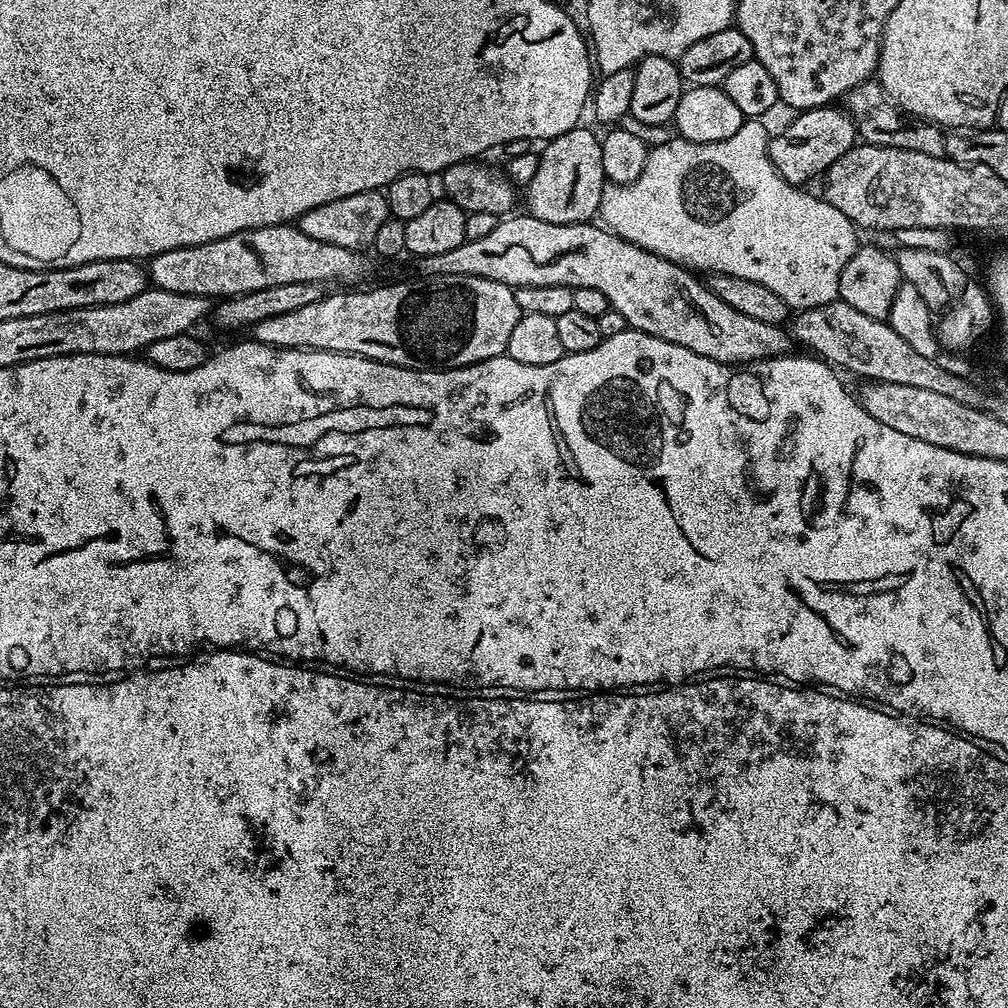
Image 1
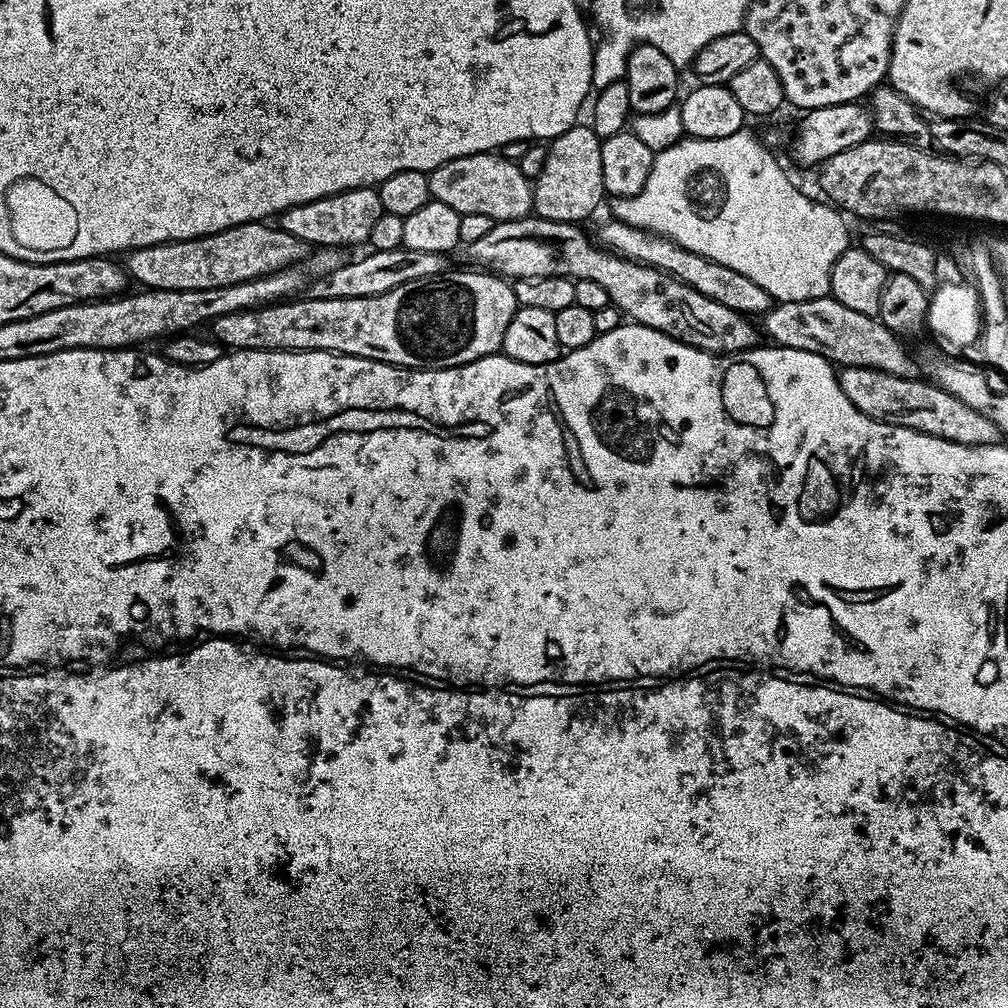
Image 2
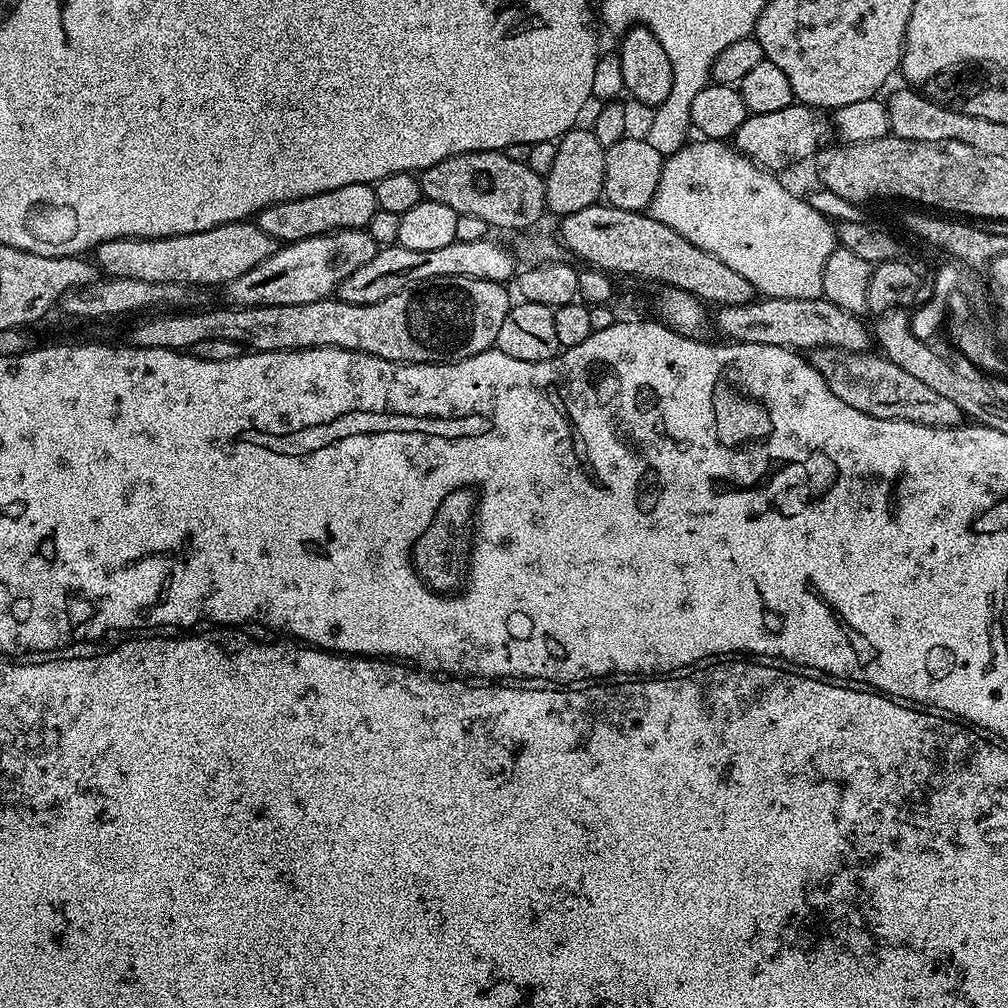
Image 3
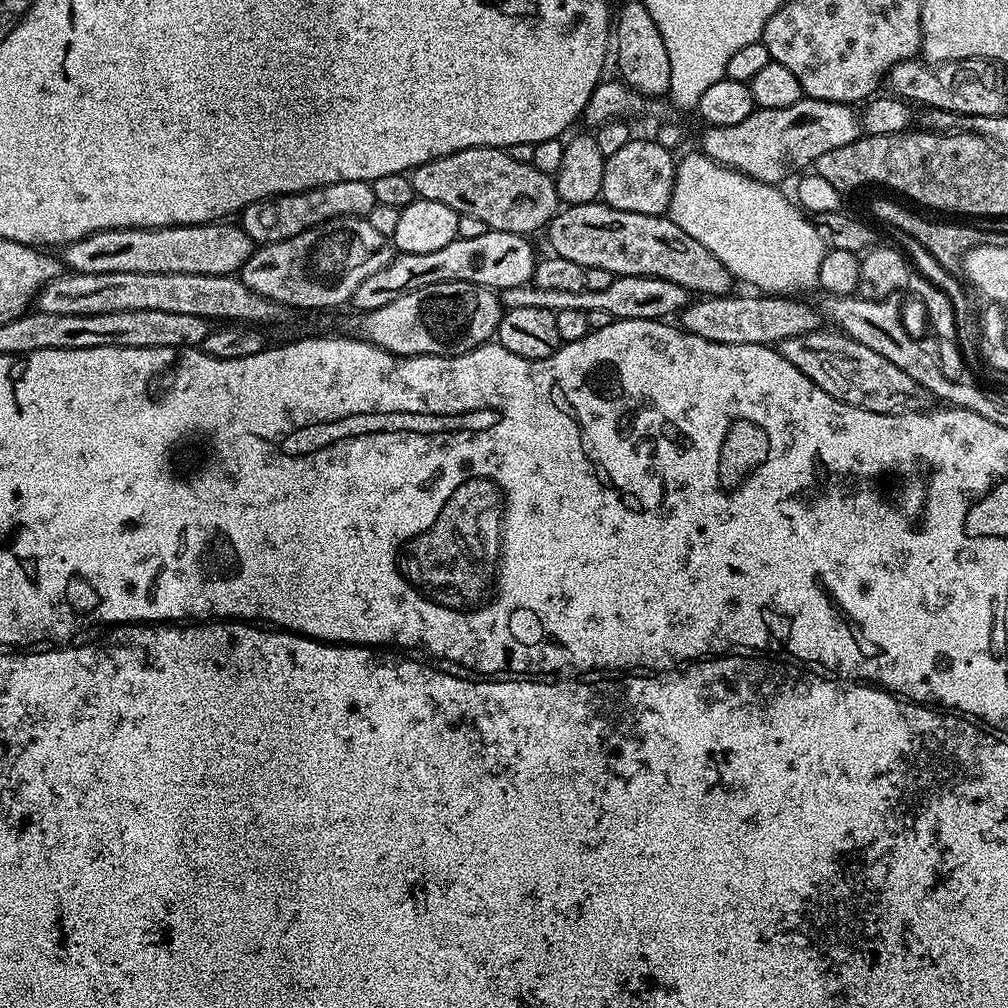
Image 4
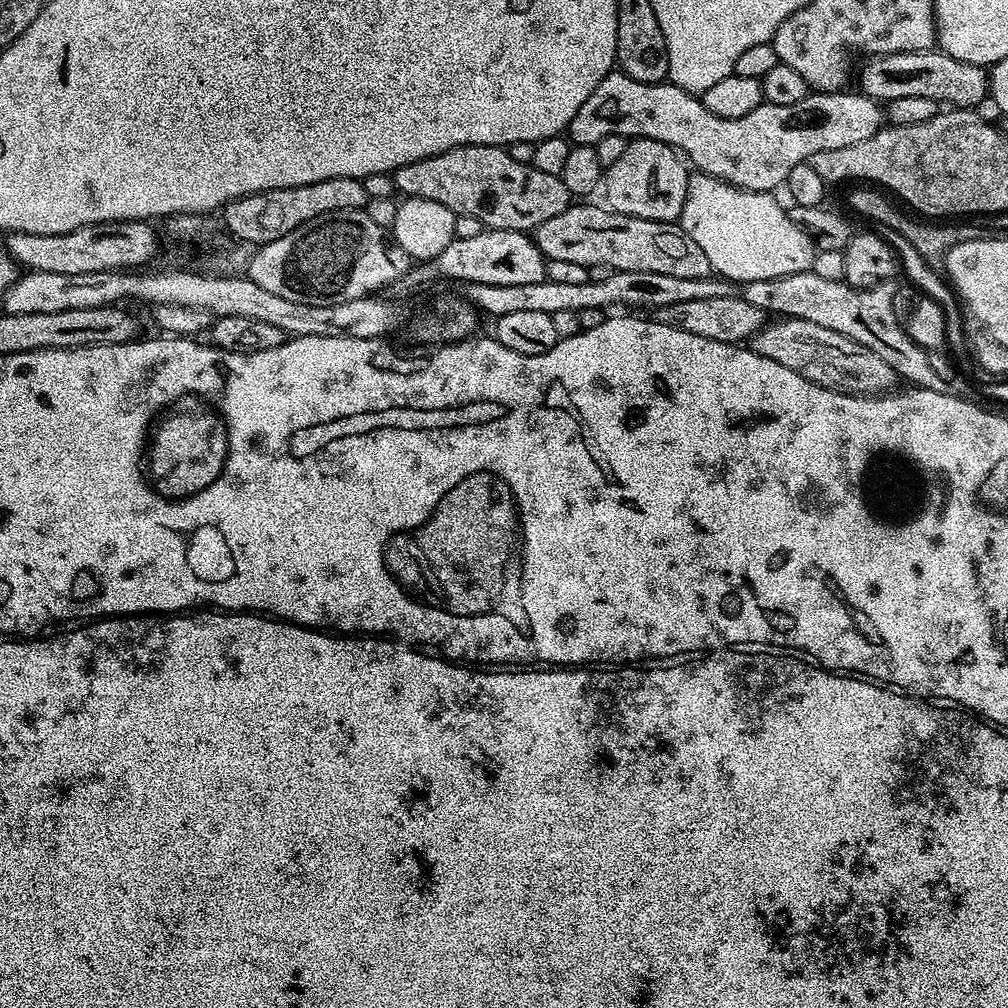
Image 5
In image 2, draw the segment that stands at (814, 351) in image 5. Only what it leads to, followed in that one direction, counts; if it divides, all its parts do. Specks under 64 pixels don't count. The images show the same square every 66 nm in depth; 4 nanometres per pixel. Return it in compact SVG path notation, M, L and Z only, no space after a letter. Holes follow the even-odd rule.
M862 366L841 367L838 375L842 394L846 394L846 398L850 398L850 402L854 402L854 406L858 406L858 410L871 420L906 426L915 432L959 444L995 444L1001 439L998 426L994 426L990 418L978 414L978 410L970 410L966 402L954 398L954 394L946 394L946 390L927 379L898 378L894 374Z

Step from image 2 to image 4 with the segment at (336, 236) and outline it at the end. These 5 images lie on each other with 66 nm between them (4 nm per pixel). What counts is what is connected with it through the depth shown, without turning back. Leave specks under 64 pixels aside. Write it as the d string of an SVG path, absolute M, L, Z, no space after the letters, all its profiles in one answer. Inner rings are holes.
M366 180L358 182L334 182L321 188L312 188L309 192L291 192L281 196L271 196L258 202L250 202L238 213L238 223L253 245L263 246L294 238L314 226L324 224L339 216L368 217L370 210L377 204L371 183Z

